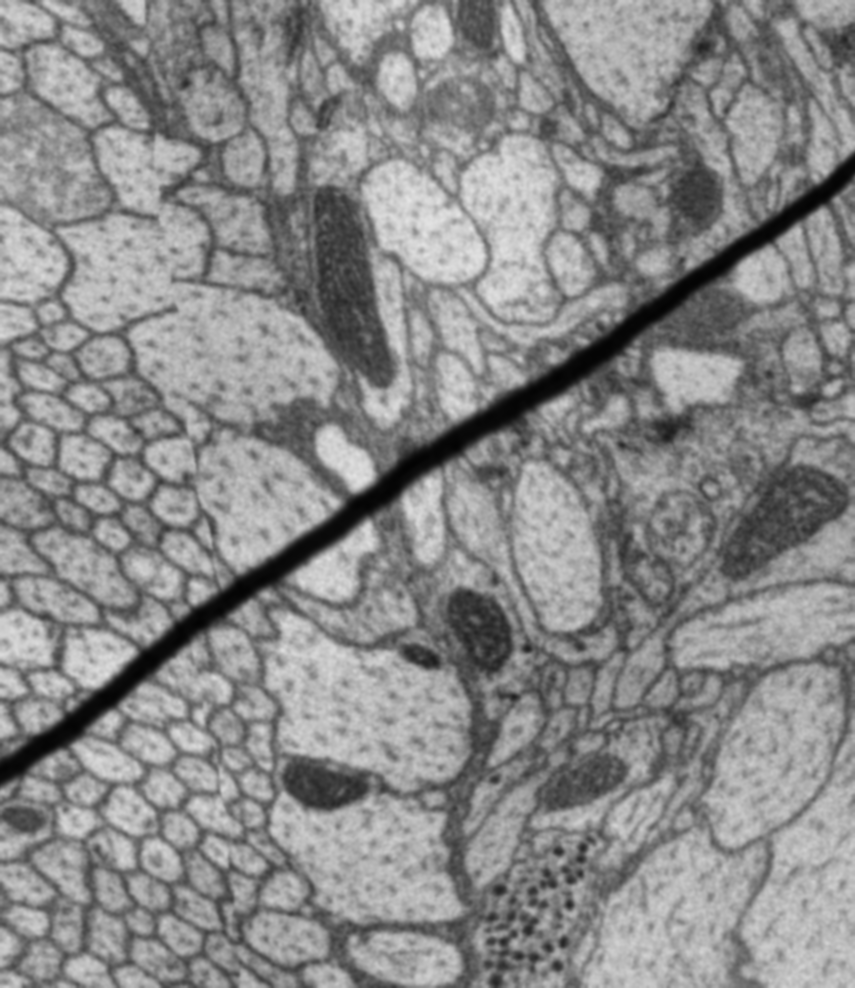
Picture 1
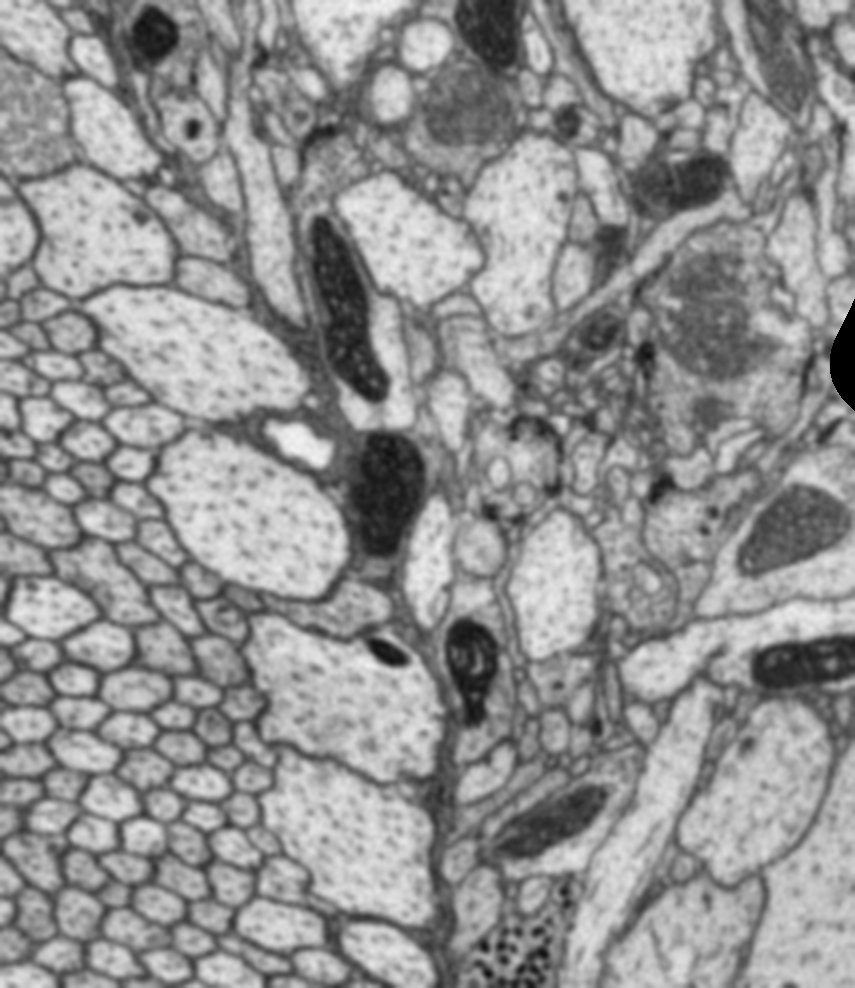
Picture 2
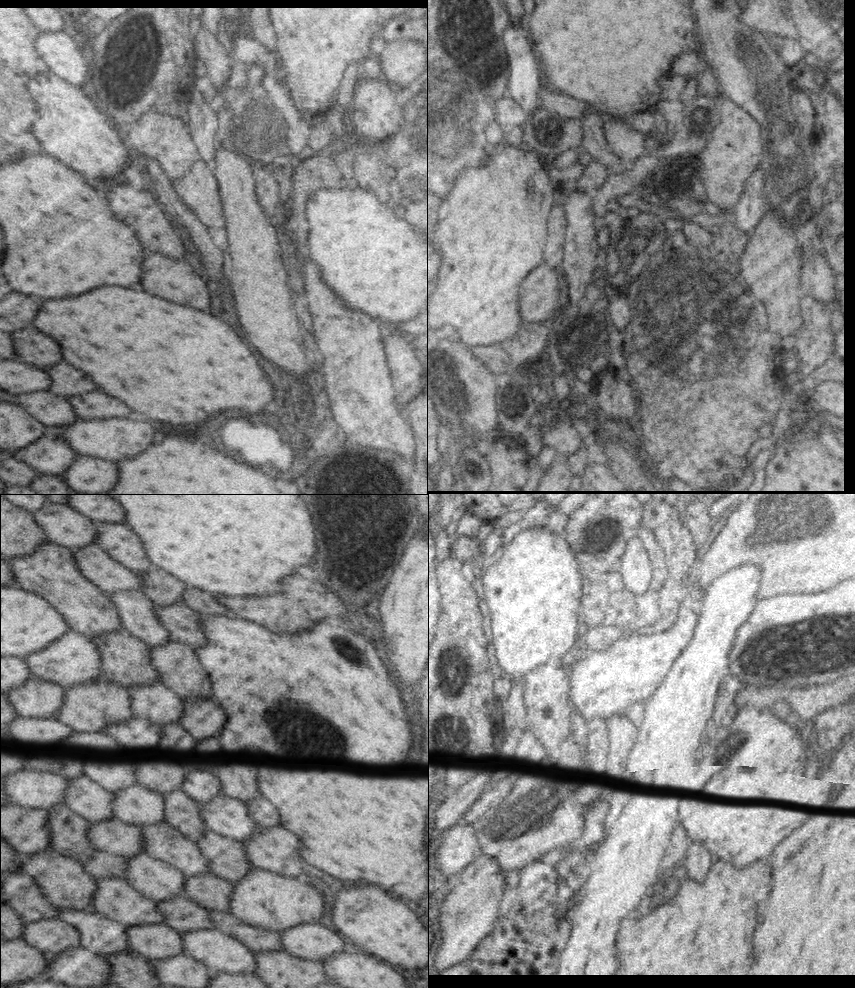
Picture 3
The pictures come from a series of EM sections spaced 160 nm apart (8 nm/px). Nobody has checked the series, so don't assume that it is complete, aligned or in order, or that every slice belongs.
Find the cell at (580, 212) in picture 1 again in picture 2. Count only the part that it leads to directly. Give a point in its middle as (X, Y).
(583, 228)

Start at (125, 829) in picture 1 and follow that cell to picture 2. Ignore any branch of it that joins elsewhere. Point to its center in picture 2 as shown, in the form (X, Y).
(106, 796)

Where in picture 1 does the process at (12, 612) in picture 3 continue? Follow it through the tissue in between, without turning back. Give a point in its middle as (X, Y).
(100, 661)

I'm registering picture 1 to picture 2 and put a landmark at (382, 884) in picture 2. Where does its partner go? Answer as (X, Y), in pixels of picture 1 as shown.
(368, 878)

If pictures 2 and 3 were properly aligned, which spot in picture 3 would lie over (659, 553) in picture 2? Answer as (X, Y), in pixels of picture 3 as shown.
(645, 549)

